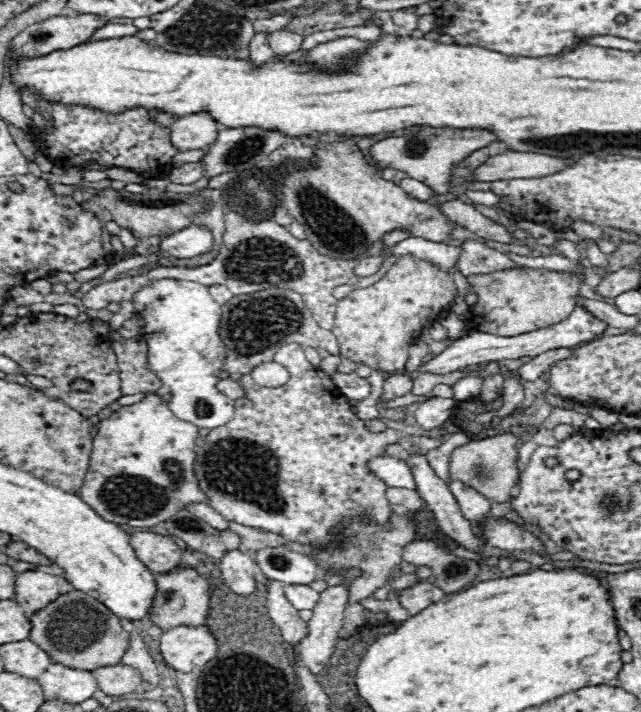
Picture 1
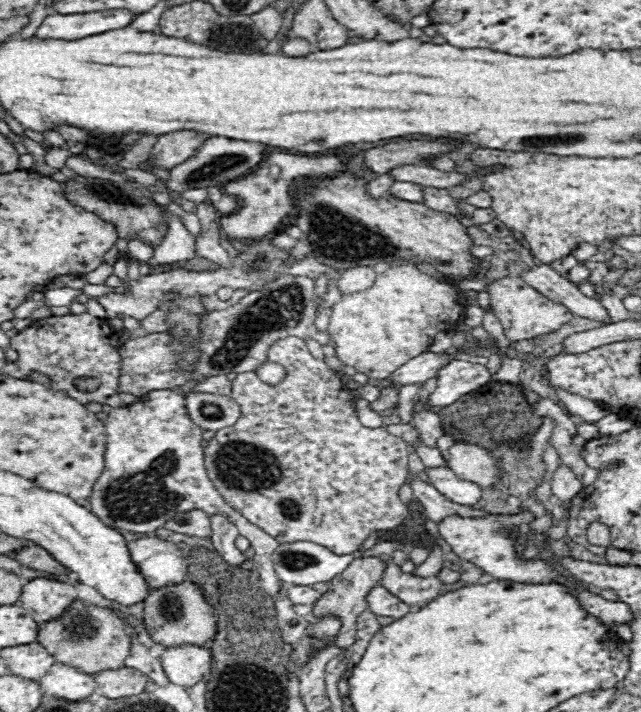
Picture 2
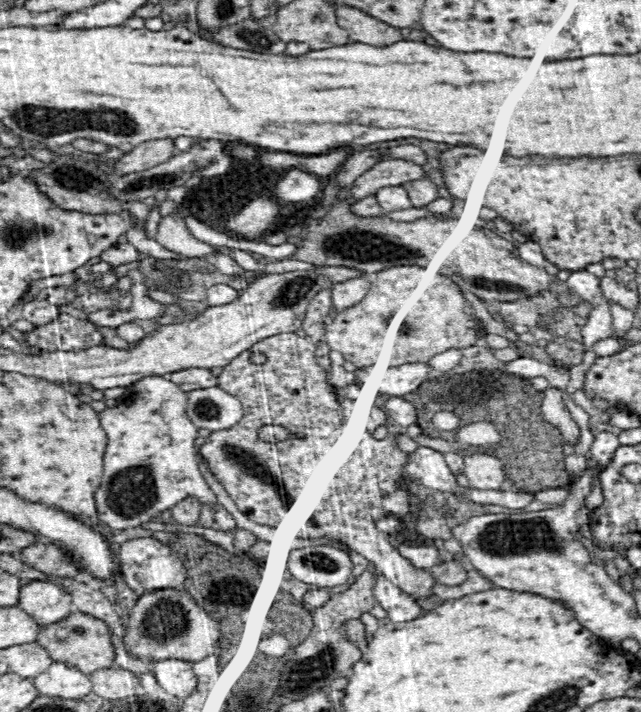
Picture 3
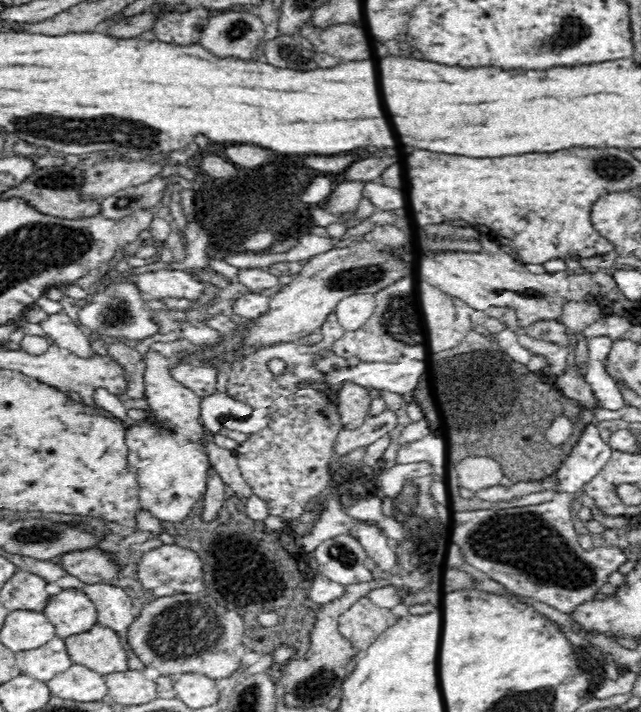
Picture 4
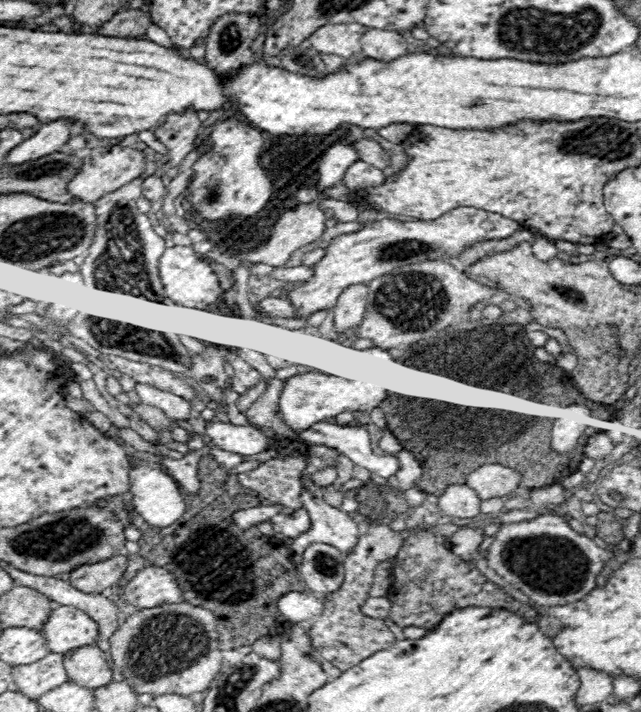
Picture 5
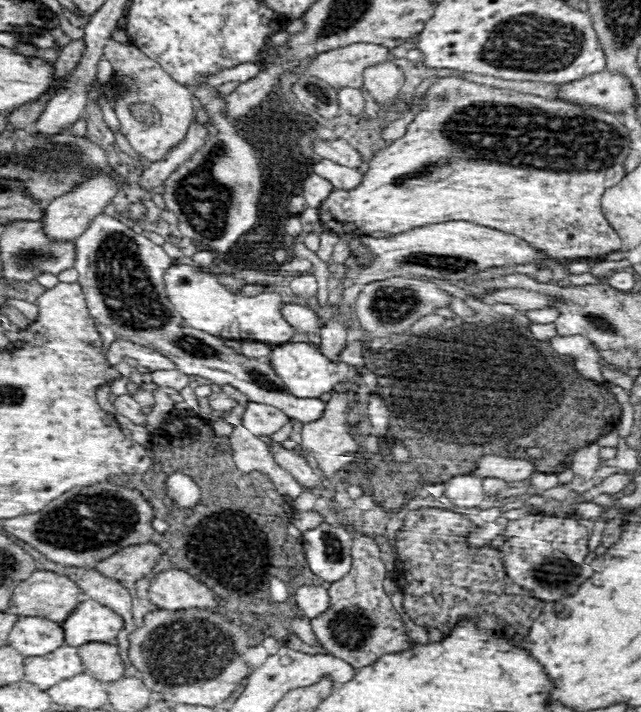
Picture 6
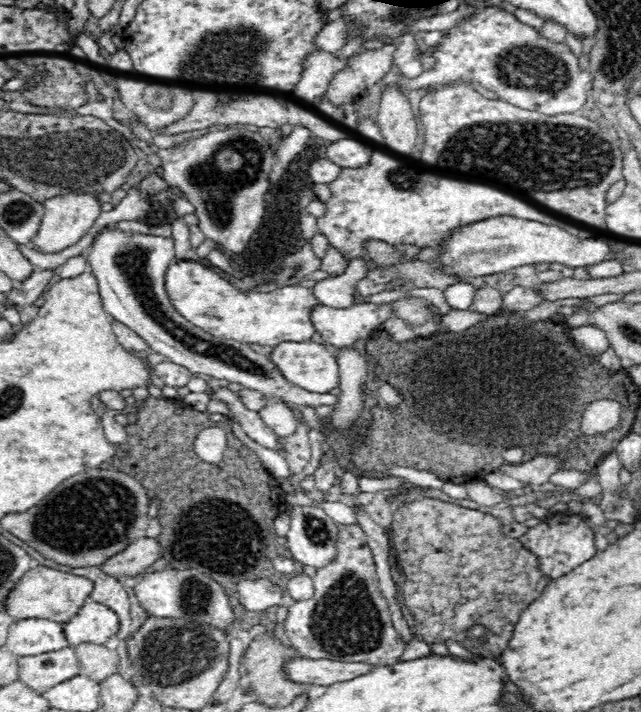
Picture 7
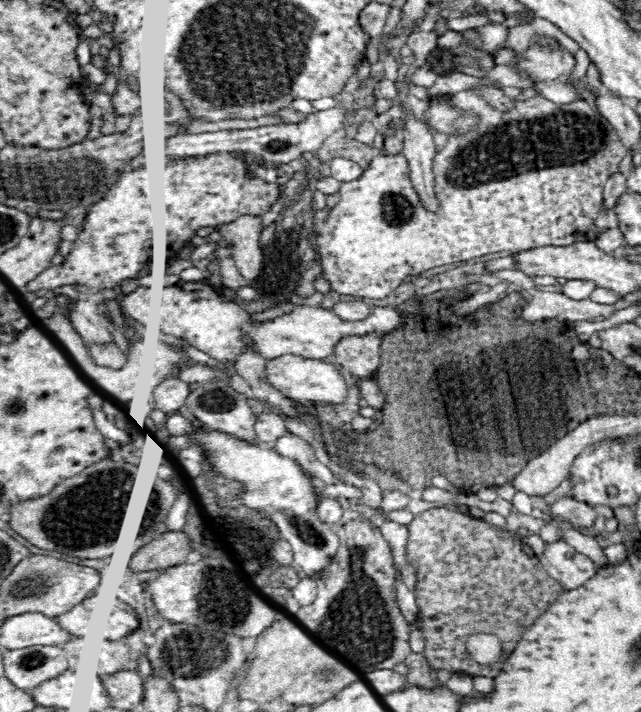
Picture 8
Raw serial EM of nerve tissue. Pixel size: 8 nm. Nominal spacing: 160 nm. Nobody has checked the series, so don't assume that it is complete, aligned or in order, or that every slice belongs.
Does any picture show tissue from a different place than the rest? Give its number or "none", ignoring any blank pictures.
none

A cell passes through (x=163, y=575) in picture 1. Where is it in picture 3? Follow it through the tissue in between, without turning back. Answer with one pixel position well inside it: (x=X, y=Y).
(x=170, y=623)

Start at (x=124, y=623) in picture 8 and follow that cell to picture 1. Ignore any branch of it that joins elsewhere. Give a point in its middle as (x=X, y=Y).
(x=34, y=589)

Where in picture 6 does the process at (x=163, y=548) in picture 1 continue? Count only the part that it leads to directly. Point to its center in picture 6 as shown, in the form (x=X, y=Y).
(x=176, y=589)

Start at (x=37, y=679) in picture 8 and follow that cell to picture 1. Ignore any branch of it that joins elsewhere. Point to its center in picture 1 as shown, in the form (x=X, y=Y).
(x=25, y=658)

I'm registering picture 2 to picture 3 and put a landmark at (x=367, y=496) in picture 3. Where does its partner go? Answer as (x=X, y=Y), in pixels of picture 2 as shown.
(x=358, y=492)

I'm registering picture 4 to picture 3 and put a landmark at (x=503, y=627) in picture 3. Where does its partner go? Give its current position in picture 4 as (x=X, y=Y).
(x=487, y=622)

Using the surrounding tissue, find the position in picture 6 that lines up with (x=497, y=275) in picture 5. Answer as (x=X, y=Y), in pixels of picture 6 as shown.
(x=486, y=283)

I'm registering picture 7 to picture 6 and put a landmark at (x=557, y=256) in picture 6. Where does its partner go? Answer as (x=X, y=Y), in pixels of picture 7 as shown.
(x=562, y=239)

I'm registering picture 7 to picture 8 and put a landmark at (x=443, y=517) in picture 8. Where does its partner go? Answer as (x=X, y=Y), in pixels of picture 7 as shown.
(x=436, y=506)

